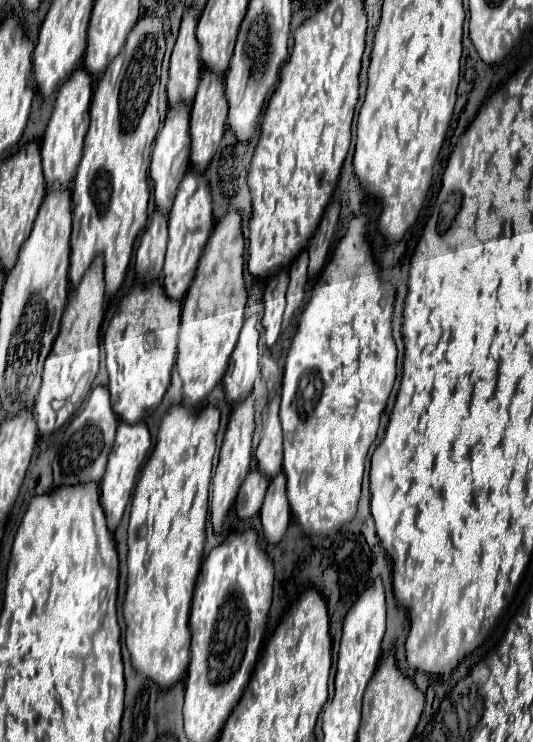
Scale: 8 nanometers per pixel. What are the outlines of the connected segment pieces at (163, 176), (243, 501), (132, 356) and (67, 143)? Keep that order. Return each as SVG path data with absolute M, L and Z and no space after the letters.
M179 103L177 107L171 107L167 117L165 117L165 123L163 127L159 129L157 137L155 137L155 143L153 143L153 159L151 159L151 169L149 169L149 177L153 181L153 191L155 191L155 203L157 203L157 209L163 213L163 215L169 215L171 207L173 207L173 199L175 199L175 193L177 193L177 187L187 171L187 167L173 167L175 165L175 159L179 157L179 153L183 153L183 149L189 151L189 145L191 145L191 137L189 137L189 107Z
M251 471L247 475L247 479L241 485L241 491L237 495L237 501L235 501L239 519L251 519L261 511L261 503L265 499L267 485L269 485L269 479L263 473Z
M159 281L143 287L137 283L121 301L119 311L105 331L105 353L109 371L111 403L117 417L125 423L137 423L147 411L157 409L169 383L177 353L177 333L181 323L181 301L169 299Z
M77 69L59 89L53 115L49 119L49 125L45 129L45 137L41 143L41 157L43 157L43 173L45 181L51 187L53 183L61 183L67 187L79 167L81 155L83 155L83 139L89 129L89 105L91 105L91 75L85 69Z

